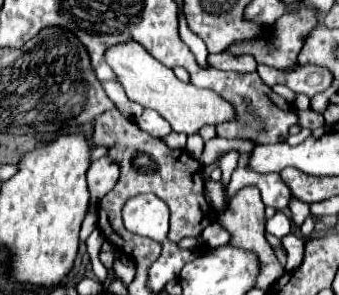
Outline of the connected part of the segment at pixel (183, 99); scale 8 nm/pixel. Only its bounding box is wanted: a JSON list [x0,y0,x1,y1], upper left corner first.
[105,41,233,135]

